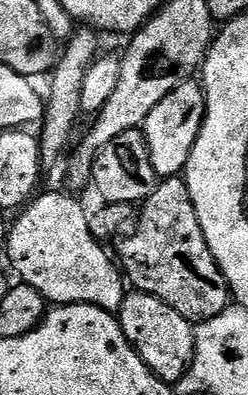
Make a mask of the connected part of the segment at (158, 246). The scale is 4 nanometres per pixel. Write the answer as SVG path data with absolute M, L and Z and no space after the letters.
M185 178L161 180L140 210L134 232L118 247L117 258L129 286L172 305L176 313L195 325L216 317L225 307L231 306L230 286L208 249L208 241L204 241Z

